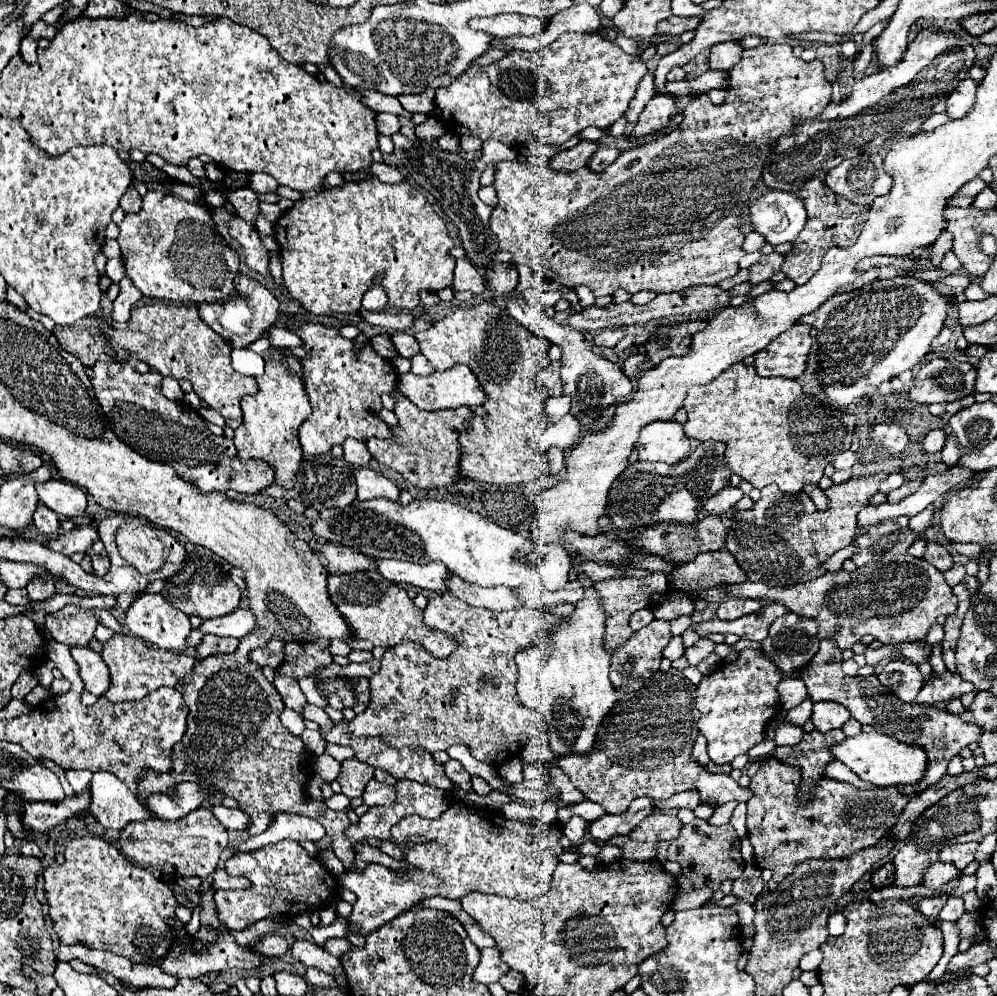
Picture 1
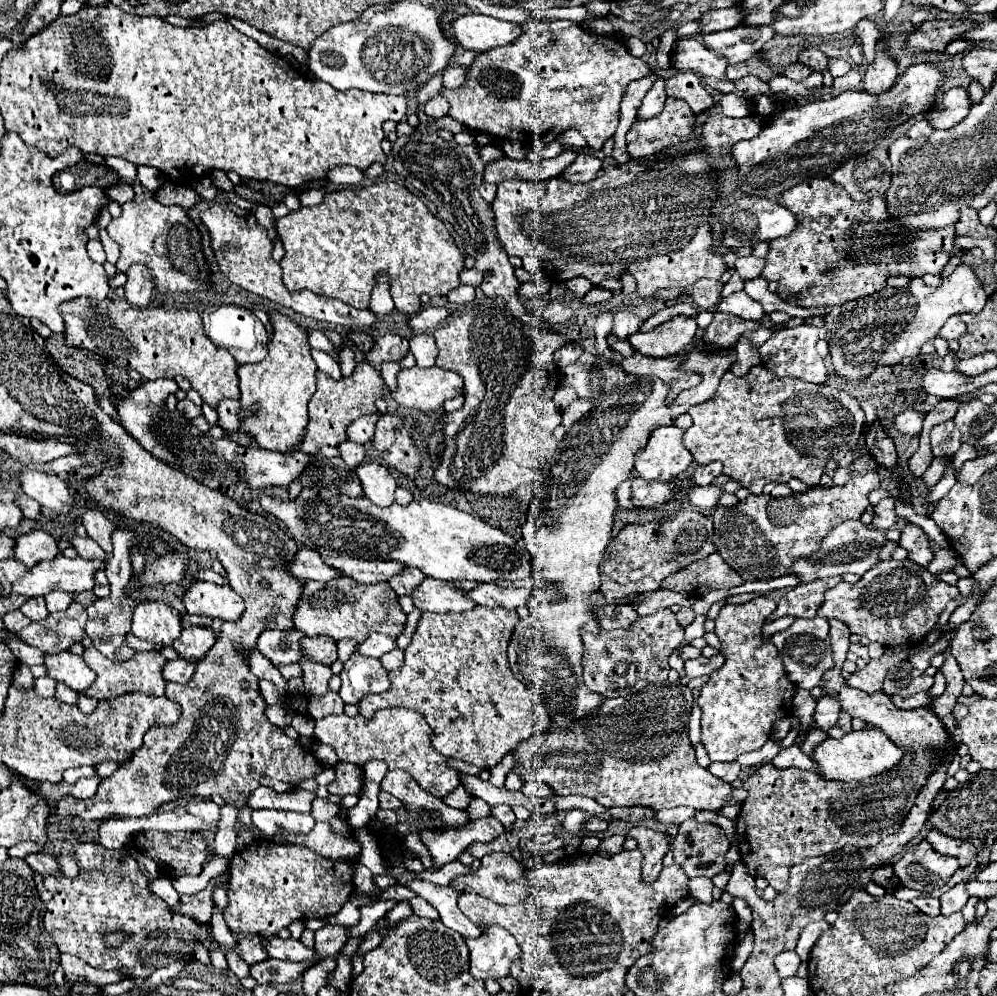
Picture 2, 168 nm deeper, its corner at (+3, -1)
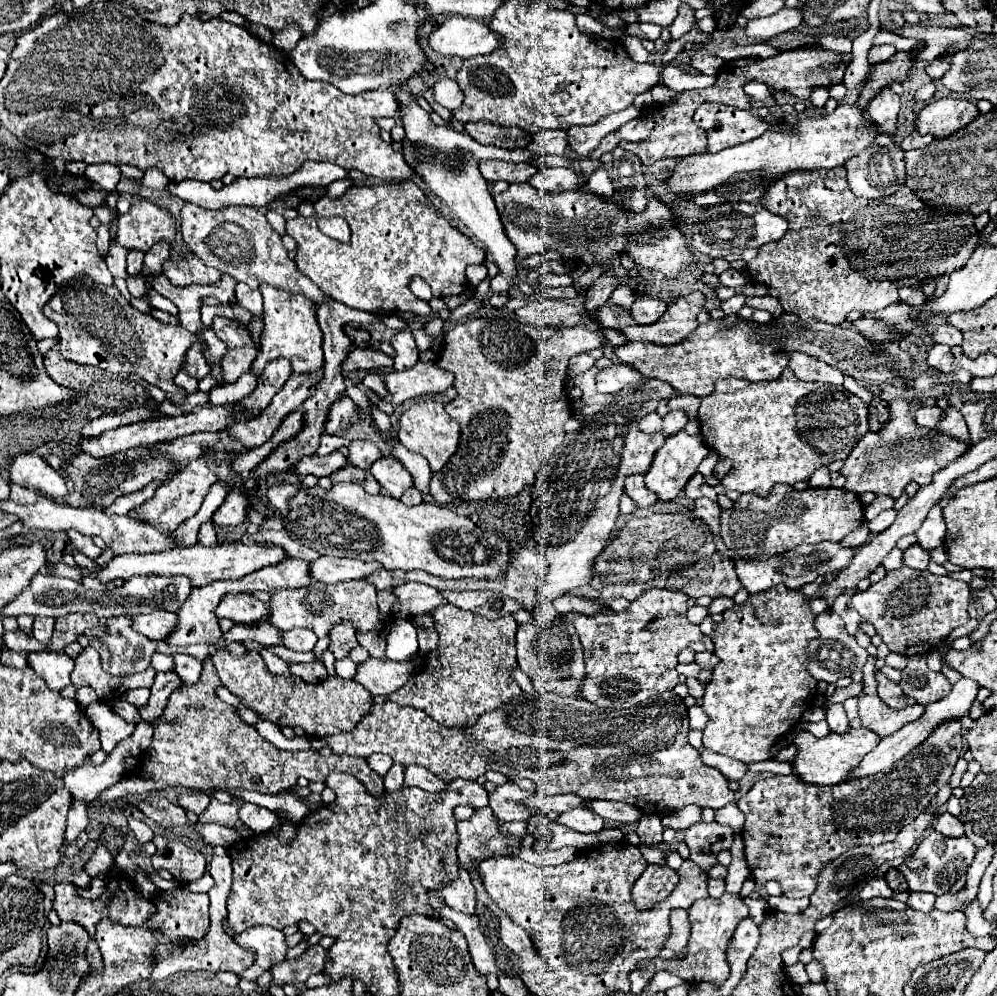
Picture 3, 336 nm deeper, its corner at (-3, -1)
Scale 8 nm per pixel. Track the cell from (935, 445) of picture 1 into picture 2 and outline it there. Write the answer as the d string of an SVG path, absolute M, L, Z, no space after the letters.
M952 419L934 425L930 431L930 439L932 439L934 457L952 457L962 445L962 433L960 429L956 429Z

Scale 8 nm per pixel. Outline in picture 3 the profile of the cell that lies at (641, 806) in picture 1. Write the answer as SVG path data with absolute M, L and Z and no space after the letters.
M584 807L562 813L556 821L574 829L574 831L580 831L580 833L598 833L604 827L604 819Z

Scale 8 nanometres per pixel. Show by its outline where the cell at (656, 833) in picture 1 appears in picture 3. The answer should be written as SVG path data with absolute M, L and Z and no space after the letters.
M648 865L640 879L634 883L636 885L632 889L634 903L640 909L650 909L650 905L666 899L676 883L678 875L674 869L668 869L664 865Z

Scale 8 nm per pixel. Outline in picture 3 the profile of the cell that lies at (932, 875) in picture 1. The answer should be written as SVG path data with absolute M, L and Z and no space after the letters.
M930 831L922 839L918 849L912 853L912 857L898 867L898 871L906 877L910 891L932 891L934 895L942 895L962 887L962 883L966 881L966 869L972 863L974 855L976 855L976 847L968 837L948 839L938 831Z

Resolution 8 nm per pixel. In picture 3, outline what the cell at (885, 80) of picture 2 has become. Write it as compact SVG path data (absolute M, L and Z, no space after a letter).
M882 87L876 97L868 103L868 117L880 125L882 131L894 133L896 131L896 117L900 109L900 97L890 89Z

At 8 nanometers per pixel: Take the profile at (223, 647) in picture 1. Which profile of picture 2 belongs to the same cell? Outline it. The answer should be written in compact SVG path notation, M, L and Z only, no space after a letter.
M174 659L164 665L164 681L174 681L174 683L188 683L192 679L196 663L194 661L184 661L184 659Z

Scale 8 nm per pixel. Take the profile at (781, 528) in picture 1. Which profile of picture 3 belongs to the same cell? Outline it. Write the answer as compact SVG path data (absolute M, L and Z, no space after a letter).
M774 485L768 497L758 497L754 493L740 495L734 505L720 513L720 537L728 549L732 549L740 559L744 561L768 561L774 555L782 555L790 549L794 549L800 543L820 543L822 539L840 541L854 529L858 529L864 523L864 507L858 495L846 493L844 489L834 487L818 487L818 489L804 489L796 491L790 485Z

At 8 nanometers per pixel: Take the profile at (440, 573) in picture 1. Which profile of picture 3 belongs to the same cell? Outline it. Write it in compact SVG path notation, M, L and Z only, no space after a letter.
M318 557L310 563L310 573L314 581L322 583L344 583L352 579L364 579L370 573L384 569L380 563L364 563L360 559L336 559L336 557Z

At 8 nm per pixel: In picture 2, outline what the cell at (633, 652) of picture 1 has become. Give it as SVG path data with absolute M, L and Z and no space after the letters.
M666 607L652 615L638 617L628 629L602 631L598 635L584 631L584 683L592 693L606 699L626 699L646 685L660 685L668 679L668 657L684 643L684 629L678 625L676 615Z

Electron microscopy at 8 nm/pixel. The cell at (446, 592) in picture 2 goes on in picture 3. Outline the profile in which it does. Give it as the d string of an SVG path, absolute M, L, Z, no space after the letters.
M404 583L394 587L394 593L398 595L398 601L392 607L392 613L396 617L426 615L434 607L446 603L446 599L436 587L430 587L424 583Z

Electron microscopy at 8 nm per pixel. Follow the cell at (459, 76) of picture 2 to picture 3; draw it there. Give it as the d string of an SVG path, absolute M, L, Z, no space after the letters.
M448 77L436 81L434 87L432 87L432 91L434 91L434 99L442 107L446 107L448 111L456 111L460 107L462 99L464 99L464 93L458 87L458 83L454 79L448 79Z

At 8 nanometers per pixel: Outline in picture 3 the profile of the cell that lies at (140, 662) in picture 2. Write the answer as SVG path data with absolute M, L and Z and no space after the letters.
M86 647L76 657L76 667L72 673L72 683L76 687L92 687L100 701L112 701L122 697L122 691L134 689L134 687L152 687L156 677L154 667L148 667L142 673L130 673L130 675L110 675L100 665L100 655L94 651L94 647Z

